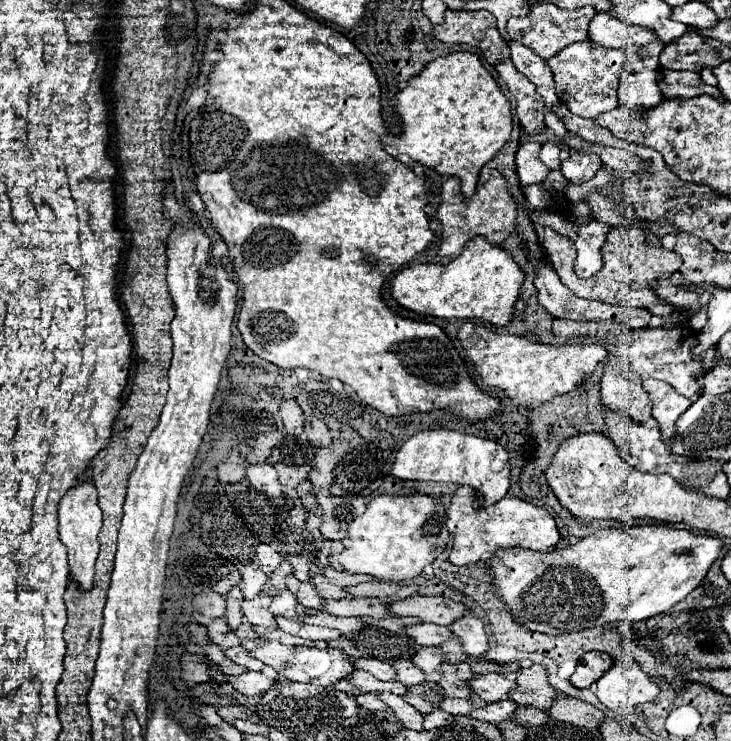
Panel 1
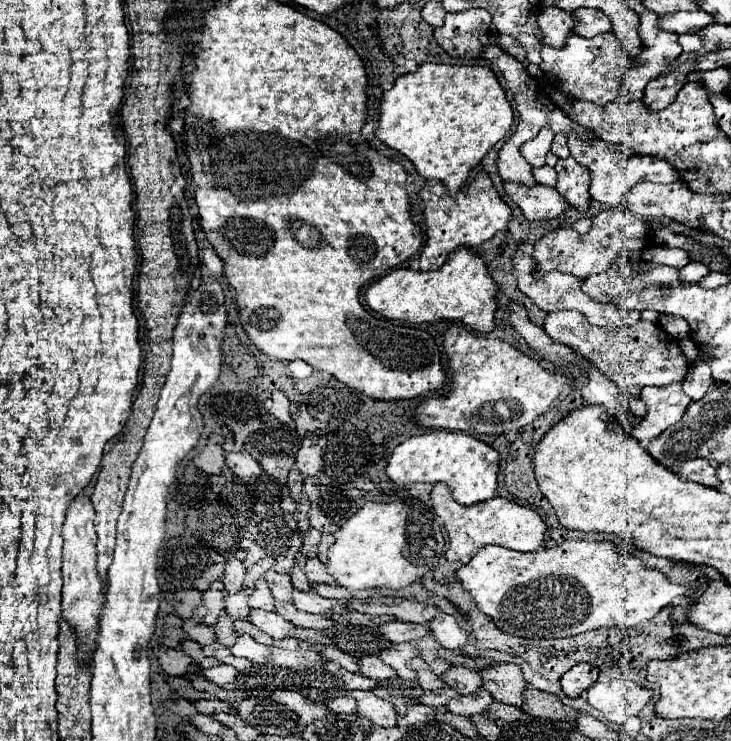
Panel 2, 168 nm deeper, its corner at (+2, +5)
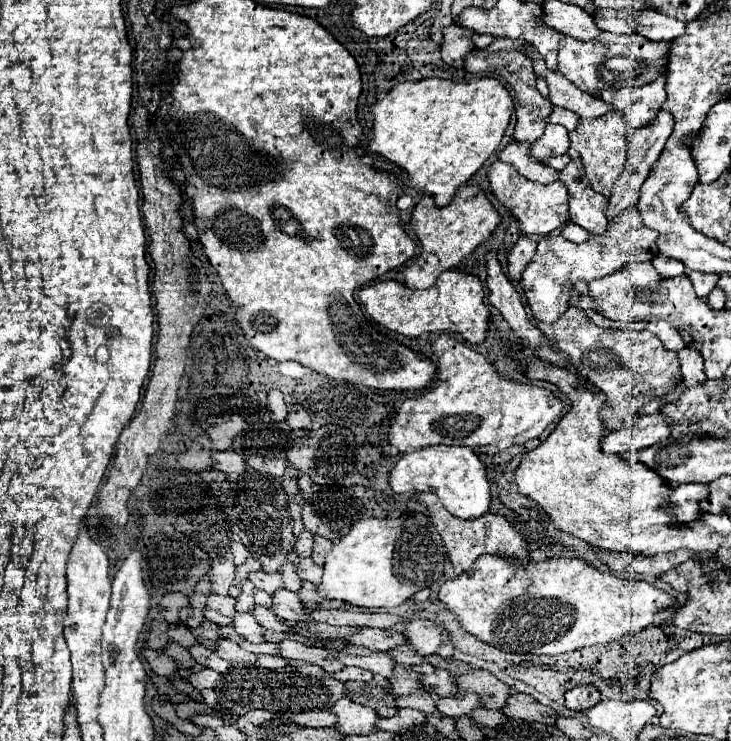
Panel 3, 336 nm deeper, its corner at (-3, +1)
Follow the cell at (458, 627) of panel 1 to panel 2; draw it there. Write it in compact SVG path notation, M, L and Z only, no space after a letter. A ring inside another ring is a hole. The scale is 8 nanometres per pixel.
M443 611L433 621L429 621L427 627L433 631L437 641L445 649L461 649L463 645L469 643L467 629L461 627L459 621L453 615L447 615Z

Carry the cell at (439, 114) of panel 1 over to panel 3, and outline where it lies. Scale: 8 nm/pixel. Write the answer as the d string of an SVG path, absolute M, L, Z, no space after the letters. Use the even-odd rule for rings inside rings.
M492 77L470 83L446 79L398 83L384 99L372 105L374 137L368 149L404 169L410 187L432 195L436 205L444 207L452 201L456 189L498 149L512 111L514 103L510 93Z

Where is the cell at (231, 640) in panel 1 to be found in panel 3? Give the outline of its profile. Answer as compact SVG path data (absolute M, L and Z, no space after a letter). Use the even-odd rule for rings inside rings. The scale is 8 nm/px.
M176 623L176 625L170 625L168 627L168 637L170 641L182 645L182 647L192 647L196 643L196 639L192 637L190 629L184 625L184 623Z

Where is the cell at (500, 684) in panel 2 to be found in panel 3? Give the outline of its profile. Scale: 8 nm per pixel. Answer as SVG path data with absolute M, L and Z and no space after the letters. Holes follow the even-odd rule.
M470 671L454 677L454 683L462 691L476 693L486 709L502 709L504 701L512 693L512 689L498 681L490 671Z

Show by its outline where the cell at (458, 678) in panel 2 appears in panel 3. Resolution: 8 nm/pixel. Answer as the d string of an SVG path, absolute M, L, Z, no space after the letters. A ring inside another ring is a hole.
M436 669L432 675L420 675L422 689L438 697L450 697L458 693L458 687L452 683L452 675L446 669Z

